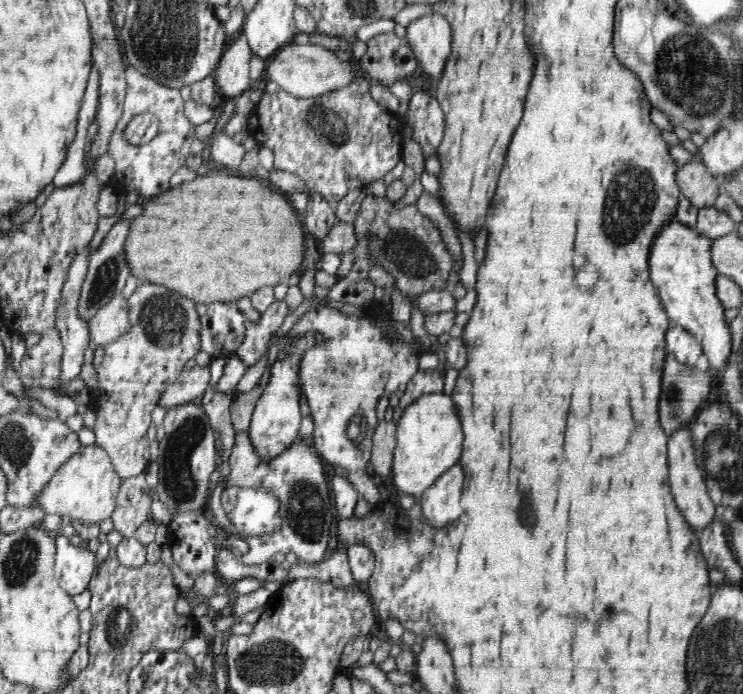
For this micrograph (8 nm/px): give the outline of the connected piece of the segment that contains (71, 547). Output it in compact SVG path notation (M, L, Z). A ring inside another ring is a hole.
M61 533L54 535L57 551L55 556L55 579L57 584L74 597L88 590L94 576L95 555L87 548L72 543Z

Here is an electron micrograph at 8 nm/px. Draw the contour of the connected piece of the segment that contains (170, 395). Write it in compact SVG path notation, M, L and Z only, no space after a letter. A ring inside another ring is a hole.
M210 364L205 366L195 365L190 369L184 369L176 382L167 386L164 390L158 405L166 412L173 406L183 405L192 402L197 396L202 396L209 387Z

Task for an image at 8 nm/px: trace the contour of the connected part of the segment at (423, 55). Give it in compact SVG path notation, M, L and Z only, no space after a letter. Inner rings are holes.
M438 12L424 15L407 26L406 37L422 70L430 77L441 76L453 41L447 19Z

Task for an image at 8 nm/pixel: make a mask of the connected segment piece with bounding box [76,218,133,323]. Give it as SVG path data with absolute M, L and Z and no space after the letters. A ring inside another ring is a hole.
M130 218L120 219L117 223L112 224L111 229L103 238L100 246L89 258L88 270L84 282L82 282L82 292L78 298L78 313L80 317L89 322L89 320L111 300L113 294L118 294L126 284L126 278L131 274L131 266L126 262L126 251L124 244L130 232Z

